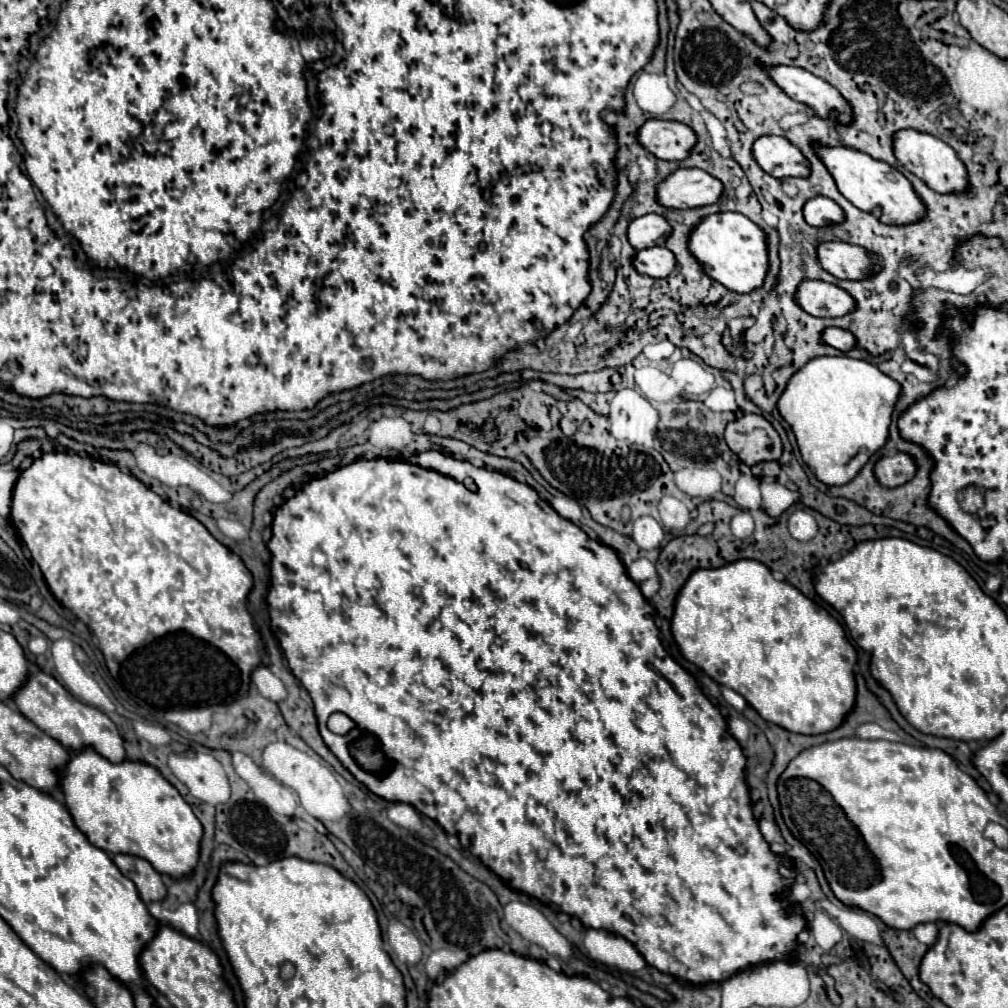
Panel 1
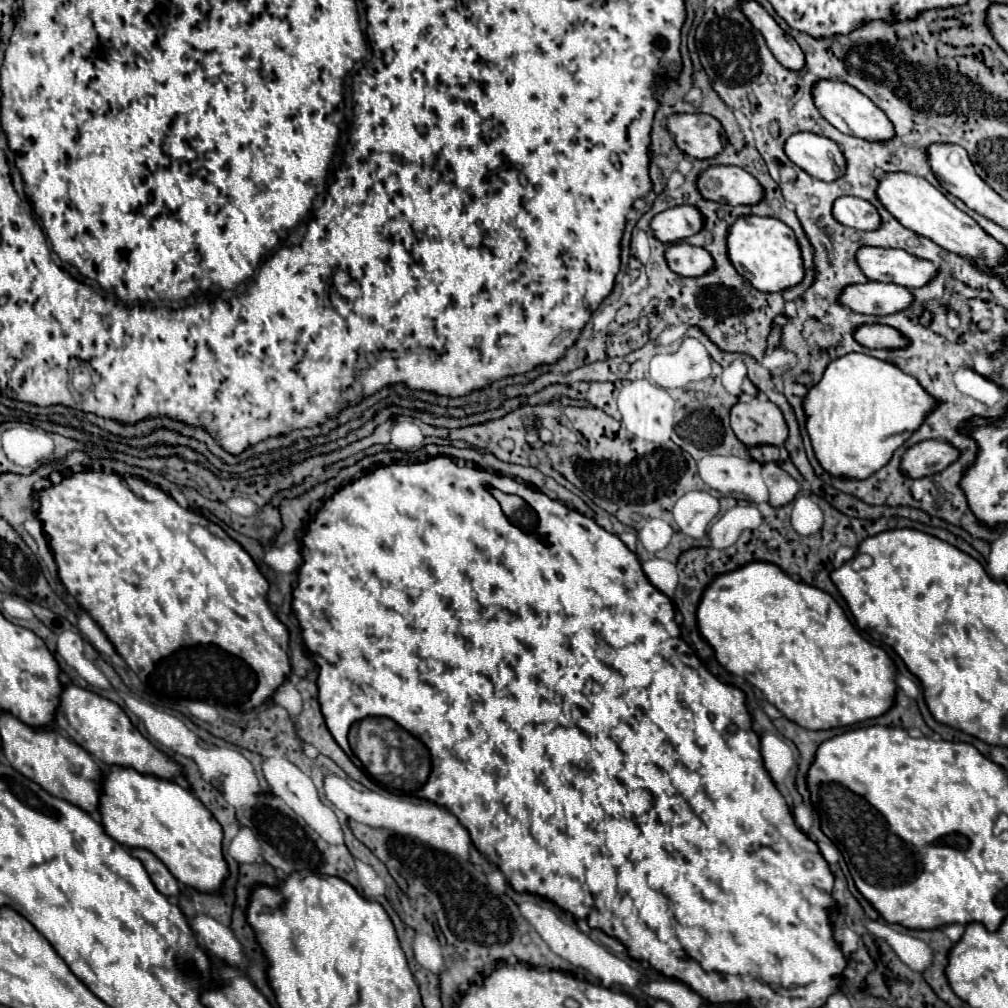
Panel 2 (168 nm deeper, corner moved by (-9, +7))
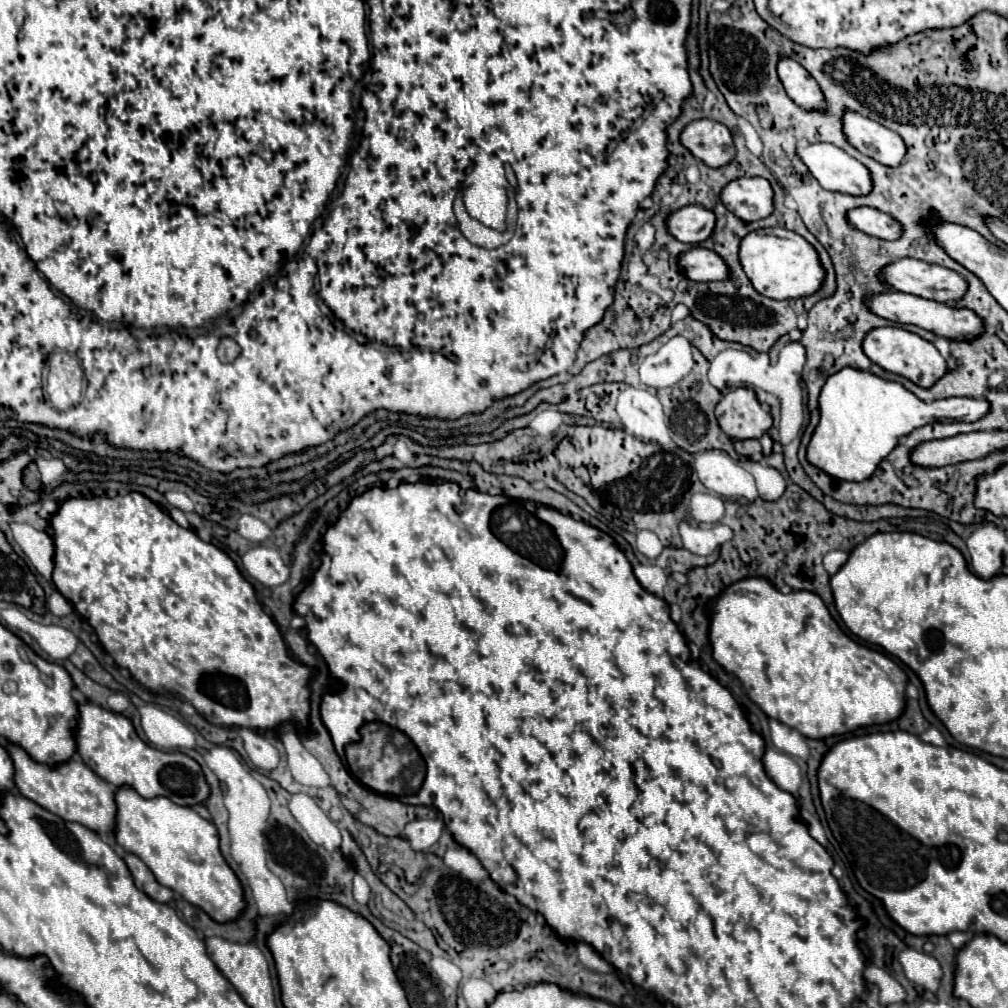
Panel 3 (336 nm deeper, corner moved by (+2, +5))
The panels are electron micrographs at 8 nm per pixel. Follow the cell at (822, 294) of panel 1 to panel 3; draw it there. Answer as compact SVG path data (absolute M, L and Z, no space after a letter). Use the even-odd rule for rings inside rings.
M882 291L882 293L872 293L866 297L866 307L888 321L896 321L900 325L904 323L912 323L918 325L922 329L934 331L940 337L946 339L974 339L976 335L982 333L982 321L978 319L978 315L974 315L972 311L966 309L954 309L946 303L938 303L938 301L930 301L930 299L922 299L916 295L906 295L900 291Z

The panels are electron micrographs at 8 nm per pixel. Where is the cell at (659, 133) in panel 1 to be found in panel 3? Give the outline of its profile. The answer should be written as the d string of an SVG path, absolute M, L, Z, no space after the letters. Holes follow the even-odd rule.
M712 119L690 121L680 133L680 143L708 167L722 167L734 157L732 133Z

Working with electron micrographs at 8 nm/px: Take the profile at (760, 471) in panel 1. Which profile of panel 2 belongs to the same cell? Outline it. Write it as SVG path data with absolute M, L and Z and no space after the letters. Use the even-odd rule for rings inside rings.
M757 445L749 447L749 453L755 461L759 463L769 463L769 461L779 461L779 447L775 445Z

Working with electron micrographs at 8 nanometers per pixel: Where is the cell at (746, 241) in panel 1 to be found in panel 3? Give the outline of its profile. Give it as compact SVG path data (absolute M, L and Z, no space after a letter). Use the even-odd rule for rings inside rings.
M768 227L760 231L750 231L740 241L740 265L748 275L754 289L770 299L790 299L806 297L818 291L824 281L824 269L820 267L816 249L802 239L798 233L784 227Z

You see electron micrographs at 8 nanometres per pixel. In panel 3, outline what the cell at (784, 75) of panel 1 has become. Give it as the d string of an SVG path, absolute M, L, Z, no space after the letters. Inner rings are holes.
M850 109L842 115L842 133L852 147L882 165L896 167L906 153L906 145L898 133Z

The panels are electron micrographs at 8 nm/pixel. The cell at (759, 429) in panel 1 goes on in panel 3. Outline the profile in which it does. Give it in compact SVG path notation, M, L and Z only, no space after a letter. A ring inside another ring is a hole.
M740 387L724 393L716 405L716 419L720 429L730 439L760 439L770 427L772 417L764 411L752 389Z

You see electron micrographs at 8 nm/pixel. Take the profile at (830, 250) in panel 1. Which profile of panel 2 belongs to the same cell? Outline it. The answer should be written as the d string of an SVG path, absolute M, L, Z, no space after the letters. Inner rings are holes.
M861 247L857 251L857 263L867 279L895 283L907 289L917 289L937 277L937 267L931 261L903 249Z

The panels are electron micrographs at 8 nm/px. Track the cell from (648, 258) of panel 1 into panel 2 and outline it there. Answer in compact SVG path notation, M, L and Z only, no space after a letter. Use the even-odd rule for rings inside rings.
M689 243L671 245L665 253L665 259L669 267L683 277L703 277L705 273L713 271L713 257L709 257L709 251Z

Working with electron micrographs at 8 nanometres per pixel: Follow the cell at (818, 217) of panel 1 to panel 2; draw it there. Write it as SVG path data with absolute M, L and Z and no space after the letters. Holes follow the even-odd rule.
M839 197L833 205L833 215L839 223L859 231L873 231L877 225L881 225L877 209L859 197Z

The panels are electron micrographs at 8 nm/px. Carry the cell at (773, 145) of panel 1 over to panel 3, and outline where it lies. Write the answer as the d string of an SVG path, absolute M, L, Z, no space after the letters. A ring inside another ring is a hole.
M798 143L796 155L828 191L850 195L866 195L870 191L866 167L832 143Z

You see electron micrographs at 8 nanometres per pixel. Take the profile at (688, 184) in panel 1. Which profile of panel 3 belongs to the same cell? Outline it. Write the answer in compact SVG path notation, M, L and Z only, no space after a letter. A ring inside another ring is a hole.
M740 177L722 187L720 201L744 221L756 221L772 211L772 187L762 177Z

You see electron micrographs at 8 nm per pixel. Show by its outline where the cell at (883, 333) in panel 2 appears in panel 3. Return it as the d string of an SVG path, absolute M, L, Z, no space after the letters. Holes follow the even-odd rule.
M878 327L878 329L872 329L862 341L862 349L874 363L884 367L886 371L902 375L902 377L914 381L920 387L934 385L948 371L946 359L940 355L940 351L930 341L926 341L926 339L906 331L902 327Z

